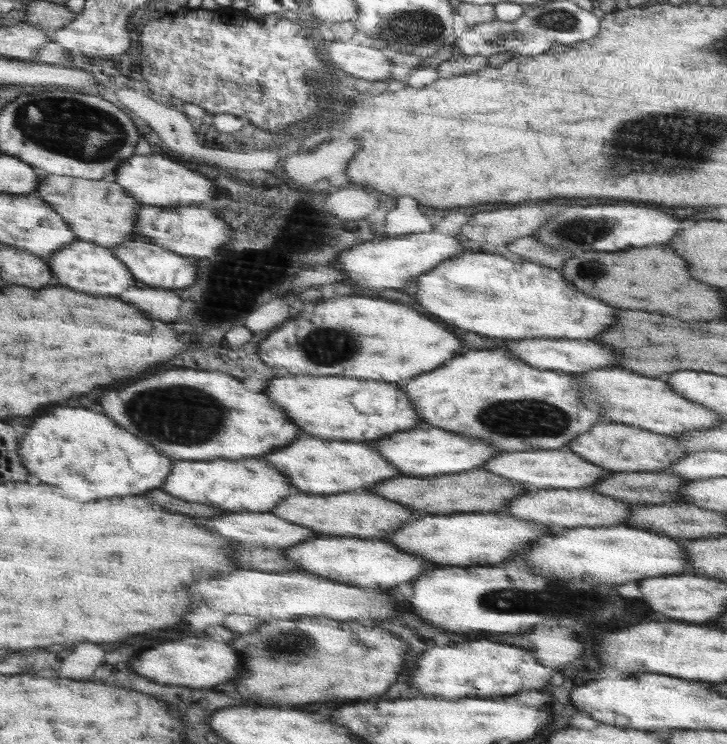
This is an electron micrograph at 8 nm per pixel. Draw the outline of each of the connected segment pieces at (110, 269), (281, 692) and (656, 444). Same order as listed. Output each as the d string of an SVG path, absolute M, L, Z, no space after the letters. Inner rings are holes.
M80 240L78 243L62 248L62 251L56 252L48 258L48 262L52 265L52 271L56 277L60 278L58 280L60 284L72 286L76 290L90 292L96 296L110 296L110 294L118 296L118 294L124 294L126 290L130 290L130 286L134 286L134 278L132 278L132 272L126 262L123 262L114 253L114 250L106 245Z
M295 617L294 619L272 619L252 632L234 633L234 648L246 652L246 676L234 684L238 694L246 700L276 700L278 706L296 706L308 702L330 702L330 700L354 700L384 694L396 676L404 670L406 654L410 646L382 628L364 628L358 621L338 621L328 617Z
M600 422L594 424L588 432L570 440L568 448L586 460L594 460L594 464L610 469L614 473L664 471L676 460L684 458L690 452L682 447L682 443L664 433L652 432L650 429L633 427L622 423Z

